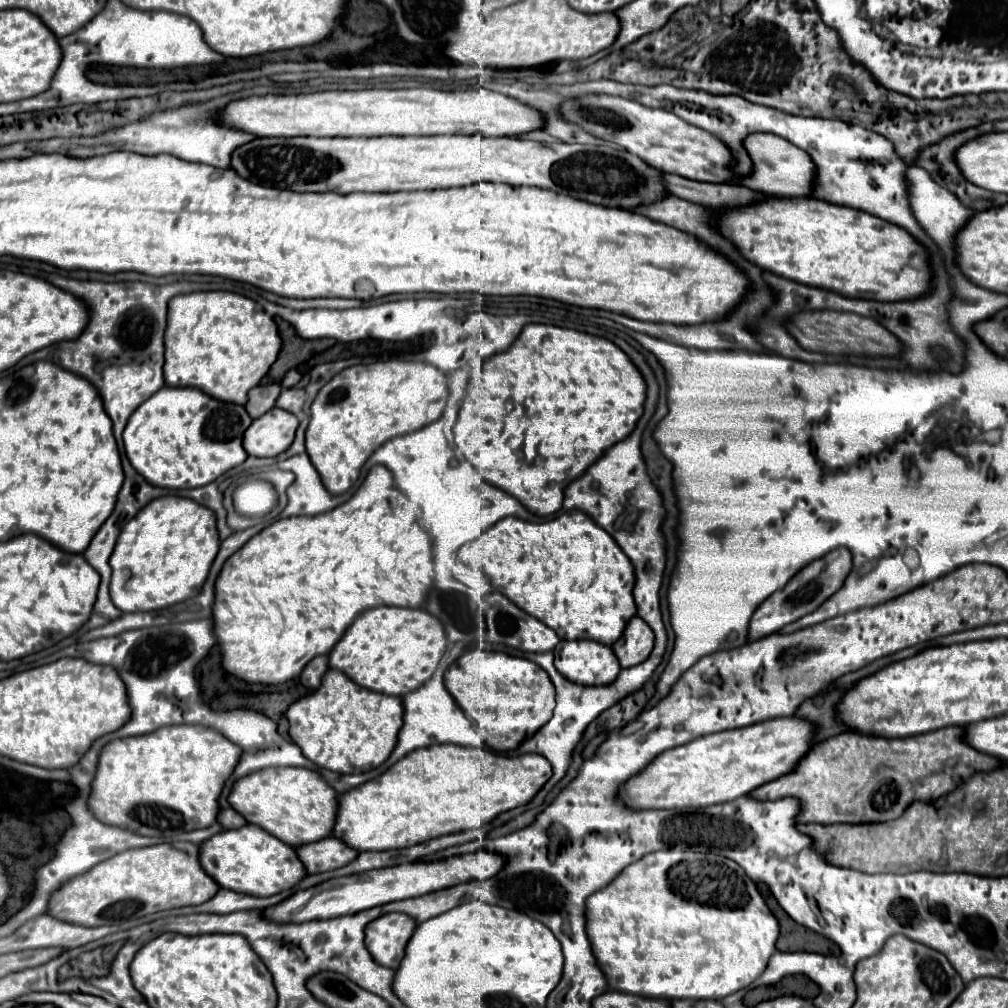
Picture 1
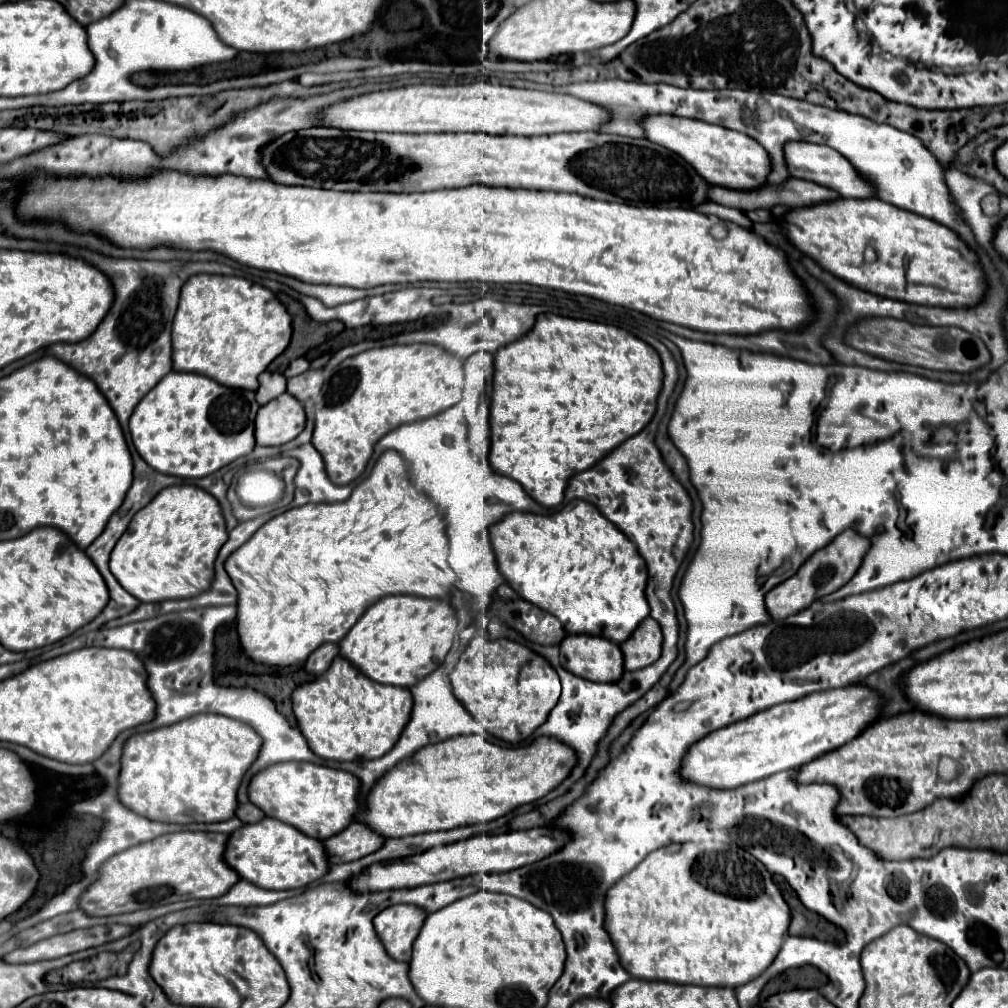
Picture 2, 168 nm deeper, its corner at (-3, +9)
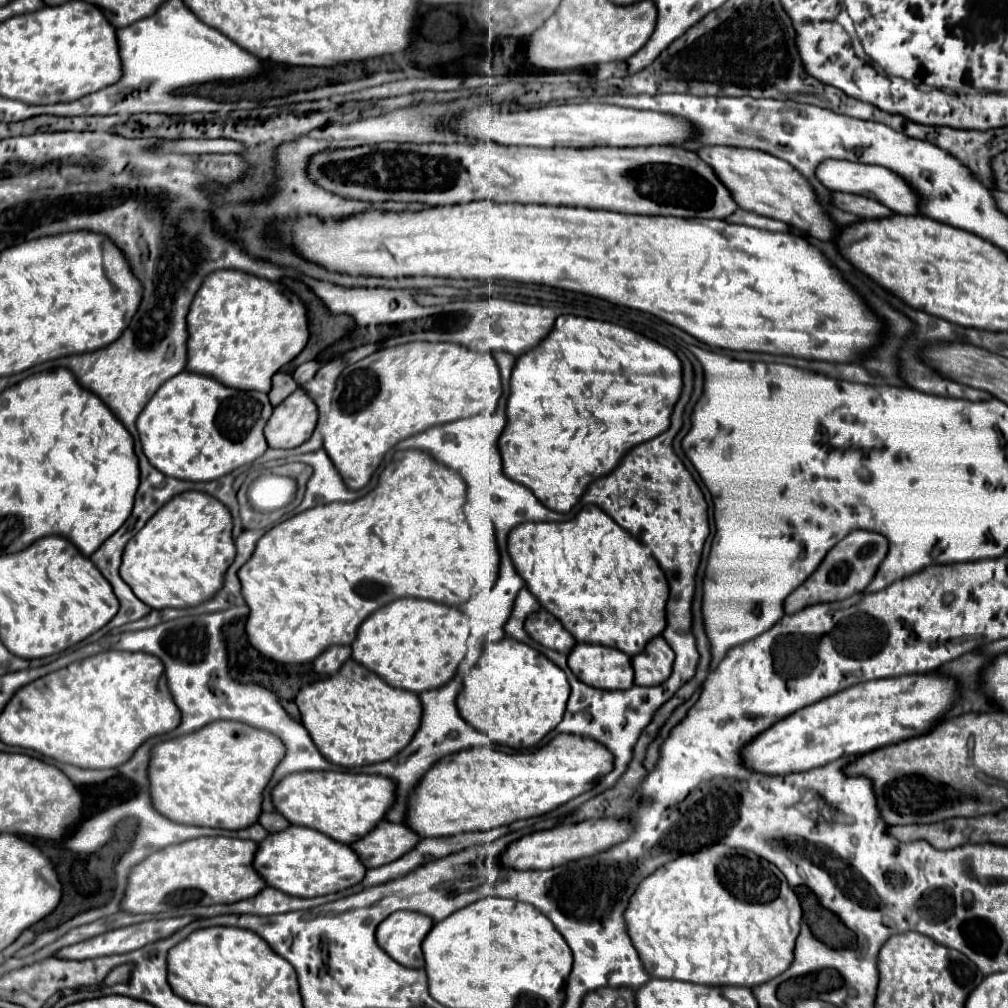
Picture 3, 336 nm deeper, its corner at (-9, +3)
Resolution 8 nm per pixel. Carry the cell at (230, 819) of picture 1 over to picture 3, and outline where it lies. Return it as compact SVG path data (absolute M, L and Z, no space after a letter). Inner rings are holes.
M261 813L261 817L259 817L259 823L269 831L269 833L273 833L273 831L281 831L281 829L287 829L289 827L289 821L281 815L281 813Z

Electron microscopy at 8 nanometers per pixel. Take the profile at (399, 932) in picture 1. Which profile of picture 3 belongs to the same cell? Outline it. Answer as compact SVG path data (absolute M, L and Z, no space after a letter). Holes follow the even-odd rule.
M395 911L377 927L377 943L397 963L423 969L421 943L431 931L433 919L415 911Z

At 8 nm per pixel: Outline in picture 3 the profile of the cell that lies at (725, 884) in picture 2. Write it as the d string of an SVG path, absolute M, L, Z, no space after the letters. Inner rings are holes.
M713 845L713 847L701 849L697 853L681 855L675 861L671 861L669 865L657 869L653 875L649 875L647 879L641 881L641 885L637 887L635 895L629 901L629 907L625 911L629 937L631 937L633 945L637 947L639 957L645 963L645 969L651 977L677 979L677 981L689 981L689 983L701 983L701 985L717 985L717 987L719 985L757 987L757 985L767 983L769 979L781 975L783 971L787 971L789 965L793 963L793 949L795 949L795 939L797 939L799 929L801 929L801 917L803 917L803 909L801 909L797 893L789 887L785 875L773 863L761 859L759 855L755 855L751 851L733 849L733 847L725 847L725 845Z

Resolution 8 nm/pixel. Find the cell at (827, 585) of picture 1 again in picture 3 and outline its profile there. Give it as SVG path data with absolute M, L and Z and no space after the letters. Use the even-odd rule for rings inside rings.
M851 531L845 539L841 539L821 561L817 571L785 599L785 613L795 613L807 605L813 603L825 603L825 601L839 601L847 599L859 591L865 591L865 587L875 577L881 561L887 555L887 539L881 533L875 531Z

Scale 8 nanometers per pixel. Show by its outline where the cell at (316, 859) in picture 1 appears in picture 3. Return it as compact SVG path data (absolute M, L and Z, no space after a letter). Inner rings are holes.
M381 821L371 833L367 833L363 839L353 843L351 847L361 857L361 861L369 869L373 869L377 865L395 861L397 857L401 857L401 853L413 849L417 841L421 841L421 835L417 835L405 823Z

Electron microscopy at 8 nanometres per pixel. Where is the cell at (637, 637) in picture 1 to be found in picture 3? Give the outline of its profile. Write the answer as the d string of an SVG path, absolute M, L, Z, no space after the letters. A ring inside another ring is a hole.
M655 637L653 641L649 641L645 651L633 657L635 685L641 687L661 685L665 679L669 679L673 671L673 659L675 653L663 637Z

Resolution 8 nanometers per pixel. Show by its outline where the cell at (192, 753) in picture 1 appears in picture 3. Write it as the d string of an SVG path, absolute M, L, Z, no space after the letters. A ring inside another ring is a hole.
M215 721L191 735L161 741L149 765L153 807L175 823L231 831L251 827L261 815L263 791L281 757L285 745L273 733L239 721Z

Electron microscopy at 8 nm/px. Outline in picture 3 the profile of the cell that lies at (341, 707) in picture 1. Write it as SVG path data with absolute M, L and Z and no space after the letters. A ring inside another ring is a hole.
M353 659L345 661L335 675L303 687L295 703L321 755L341 767L361 767L395 757L413 739L423 711L419 695L387 685Z

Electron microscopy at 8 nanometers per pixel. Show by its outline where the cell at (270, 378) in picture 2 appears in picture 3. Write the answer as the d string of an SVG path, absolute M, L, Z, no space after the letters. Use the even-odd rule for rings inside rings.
M275 373L273 375L273 389L269 393L269 399L273 405L279 405L281 401L285 401L299 385L293 381L291 375L287 373Z

